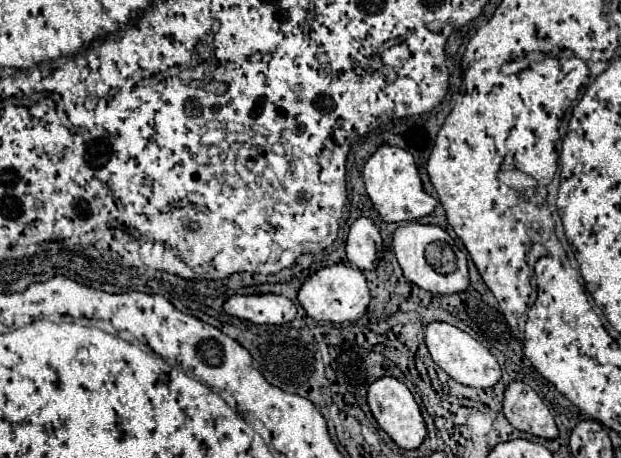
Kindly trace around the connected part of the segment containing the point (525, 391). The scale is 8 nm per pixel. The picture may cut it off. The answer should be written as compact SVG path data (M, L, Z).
M515 381L507 387L503 399L503 413L507 421L523 433L543 439L559 437L555 419L541 401L541 397L521 381Z

